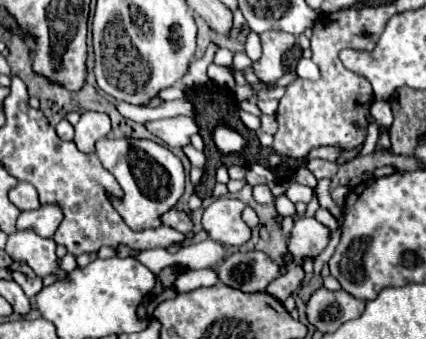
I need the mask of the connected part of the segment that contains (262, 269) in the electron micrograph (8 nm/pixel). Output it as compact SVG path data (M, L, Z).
M232 253L218 265L220 281L242 291L266 291L266 287L280 277L280 267L266 253Z

